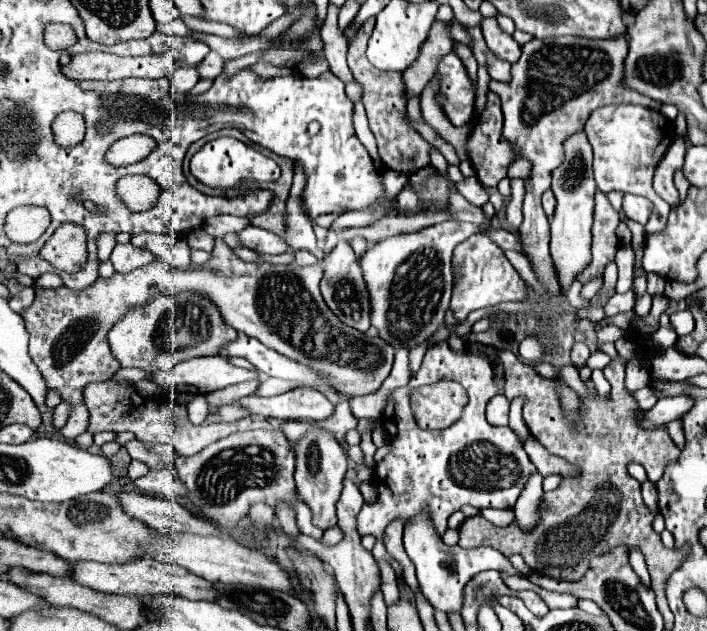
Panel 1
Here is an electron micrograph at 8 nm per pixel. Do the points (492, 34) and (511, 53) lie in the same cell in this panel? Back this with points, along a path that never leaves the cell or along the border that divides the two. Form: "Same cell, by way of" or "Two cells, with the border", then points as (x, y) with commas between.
Same cell, by way of (514, 48)

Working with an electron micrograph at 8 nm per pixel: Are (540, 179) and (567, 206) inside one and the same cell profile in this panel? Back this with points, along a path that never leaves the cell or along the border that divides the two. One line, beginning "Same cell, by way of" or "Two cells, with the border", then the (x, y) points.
Two cells, with the border (551, 188), (551, 174), (562, 164), (564, 158), (564, 141), (568, 137), (570, 137), (570, 135), (576, 134), (578, 131), (583, 130)

